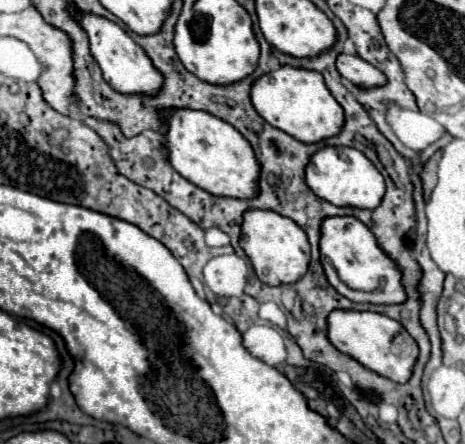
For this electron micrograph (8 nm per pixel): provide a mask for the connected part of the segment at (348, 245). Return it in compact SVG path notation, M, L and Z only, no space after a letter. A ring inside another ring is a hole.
M352 216L328 218L322 224L320 238L322 266L328 282L352 302L362 304L404 304L406 290L402 286L402 272L396 262L378 246L370 228ZM350 224L350 230L344 230Z

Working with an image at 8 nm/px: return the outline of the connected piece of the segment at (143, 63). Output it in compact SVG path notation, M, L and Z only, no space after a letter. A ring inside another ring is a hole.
M72 10L74 16L80 20L82 28L88 32L90 38L90 52L96 58L96 62L102 68L104 80L120 94L144 94L144 96L156 96L164 86L164 74L152 64L148 54L114 22L94 16L94 14L80 14Z

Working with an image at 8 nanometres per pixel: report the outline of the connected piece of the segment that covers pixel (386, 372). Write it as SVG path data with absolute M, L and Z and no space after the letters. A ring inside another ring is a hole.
M332 312L332 316L328 316L328 338L336 348L340 348L340 352L350 354L366 368L372 368L380 376L390 378L398 384L406 384L410 380L412 368L418 360L418 344L404 330L404 326L376 312Z

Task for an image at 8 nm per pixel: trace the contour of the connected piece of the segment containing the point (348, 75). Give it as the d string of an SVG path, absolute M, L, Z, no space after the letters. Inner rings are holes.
M340 54L336 60L336 66L338 66L338 72L356 88L376 88L388 82L378 68L374 68L372 64L368 64L366 60L354 54Z

